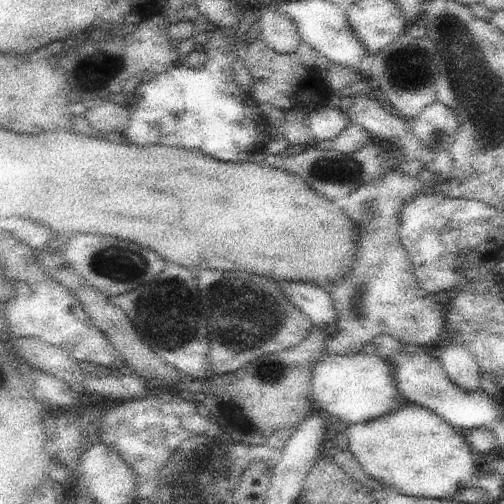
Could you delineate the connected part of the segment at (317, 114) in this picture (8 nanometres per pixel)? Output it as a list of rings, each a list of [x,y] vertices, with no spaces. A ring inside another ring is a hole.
[[[320,106],[314,112],[310,112],[308,118],[310,118],[310,130],[312,130],[314,141],[333,141],[352,124],[346,112],[330,106]]]

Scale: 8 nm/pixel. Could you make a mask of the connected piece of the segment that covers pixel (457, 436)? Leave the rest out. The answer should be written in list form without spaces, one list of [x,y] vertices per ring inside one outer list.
[[[405,401],[402,408],[372,422],[352,424],[346,432],[349,449],[364,468],[364,472],[374,480],[380,480],[380,484],[384,484],[386,489],[398,488],[400,493],[410,496],[453,500],[456,492],[475,484],[478,478],[479,465],[474,462],[474,456],[470,453],[471,446],[468,444],[466,433],[420,404]]]

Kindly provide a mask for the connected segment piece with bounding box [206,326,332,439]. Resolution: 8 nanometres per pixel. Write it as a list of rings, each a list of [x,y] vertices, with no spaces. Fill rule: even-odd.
[[[313,326],[300,344],[282,352],[262,355],[236,372],[215,375],[208,382],[206,392],[216,397],[220,405],[236,404],[244,418],[252,424],[253,431],[266,439],[284,428],[293,432],[312,413],[312,372],[322,354],[327,352],[331,333],[331,330]]]

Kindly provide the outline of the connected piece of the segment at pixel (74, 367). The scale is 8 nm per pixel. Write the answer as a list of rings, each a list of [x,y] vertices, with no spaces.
[[[14,338],[18,358],[28,360],[34,368],[40,368],[56,378],[61,378],[77,393],[88,394],[82,386],[82,374],[78,361],[66,354],[62,348],[32,338]]]

